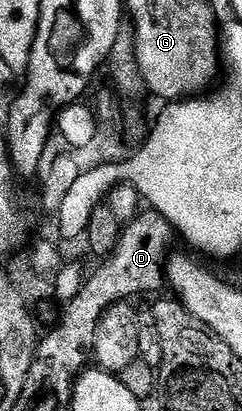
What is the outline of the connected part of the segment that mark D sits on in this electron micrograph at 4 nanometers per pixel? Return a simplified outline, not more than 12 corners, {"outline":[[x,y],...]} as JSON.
{"outline":[[146,207],[37,353],[84,369],[108,306],[166,285],[174,228]]}

